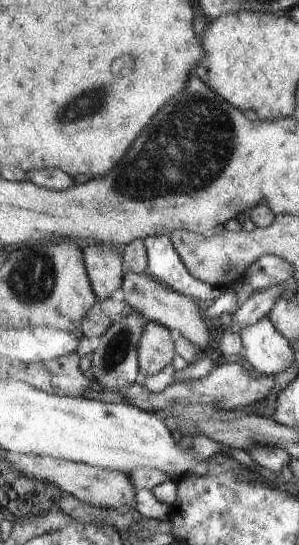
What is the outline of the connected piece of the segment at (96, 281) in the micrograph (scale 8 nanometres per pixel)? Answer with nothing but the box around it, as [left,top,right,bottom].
[81,243,121,301]

